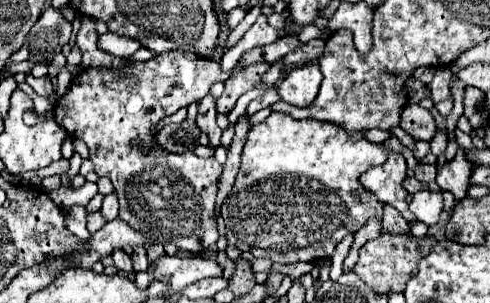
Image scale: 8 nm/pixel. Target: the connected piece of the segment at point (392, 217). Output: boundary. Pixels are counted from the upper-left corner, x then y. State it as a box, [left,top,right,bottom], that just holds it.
[383,205,409,235]

